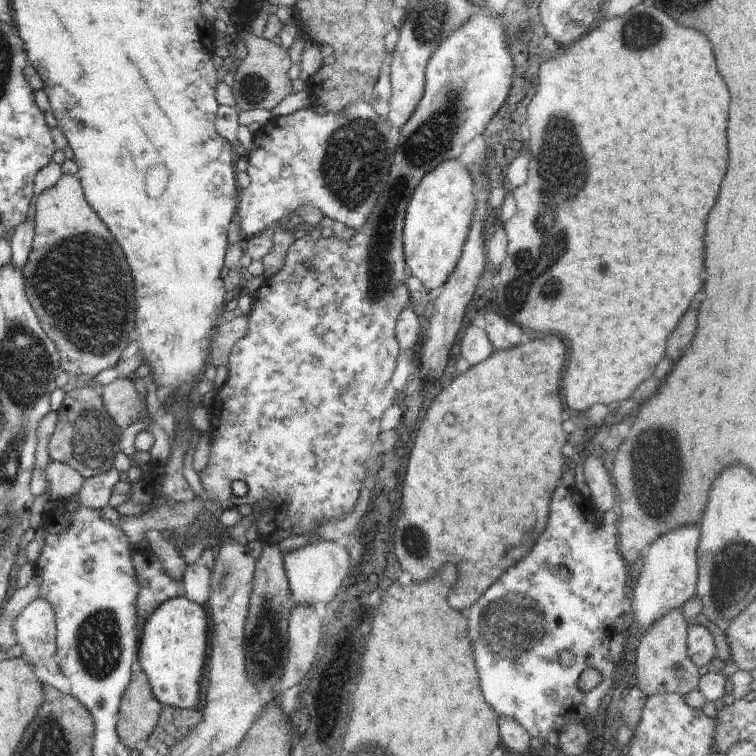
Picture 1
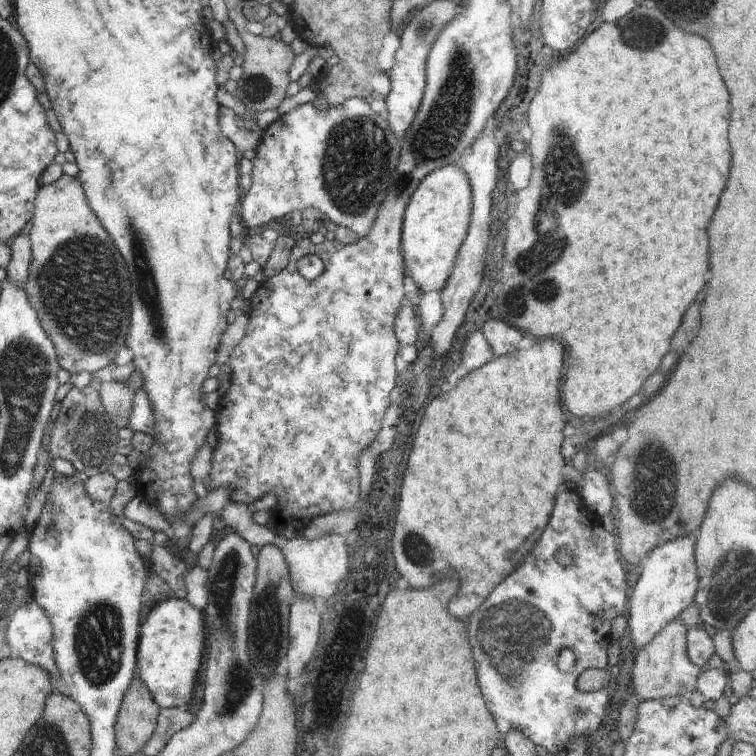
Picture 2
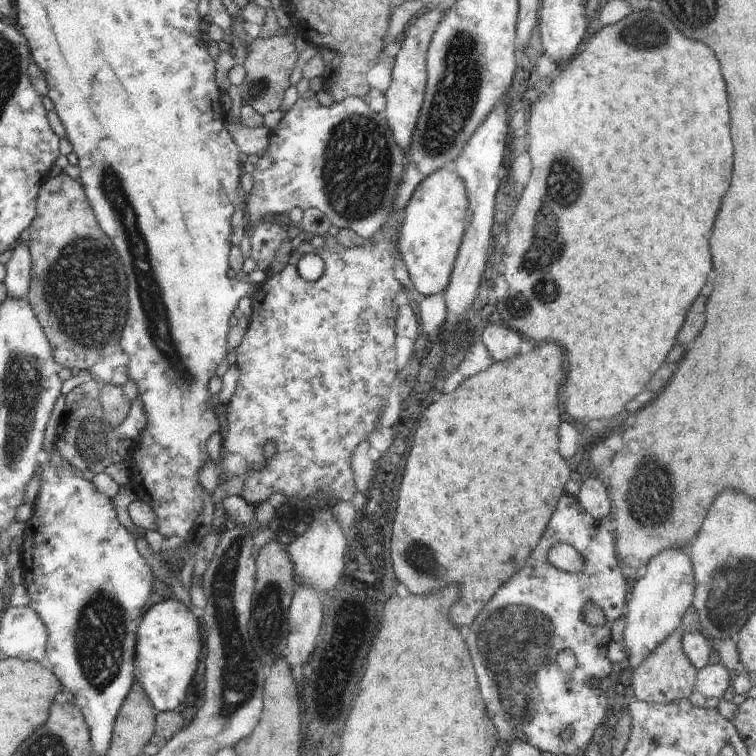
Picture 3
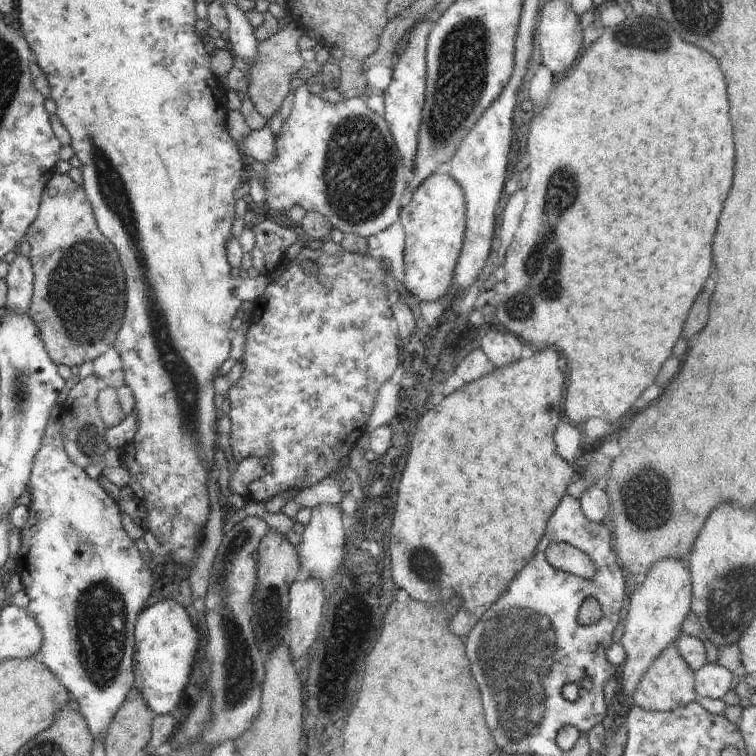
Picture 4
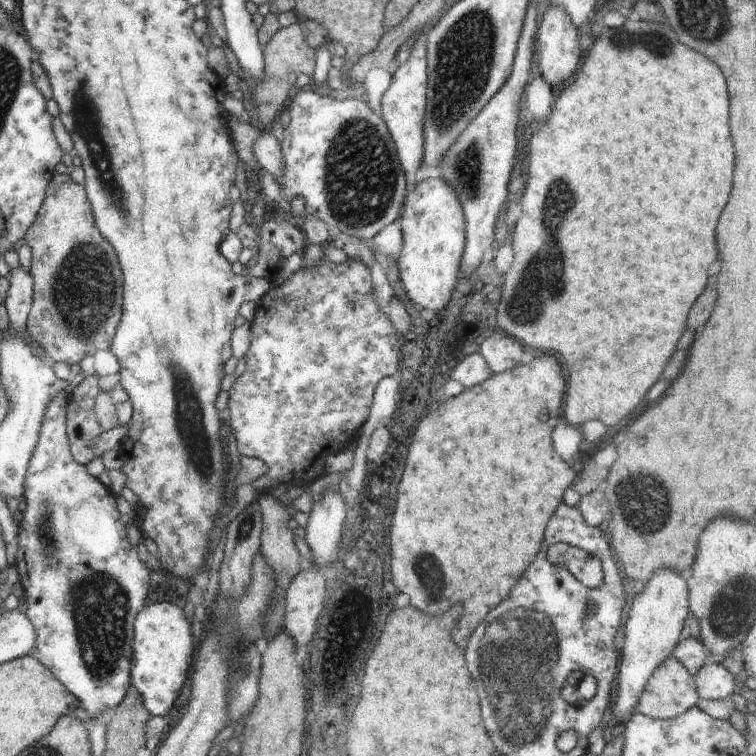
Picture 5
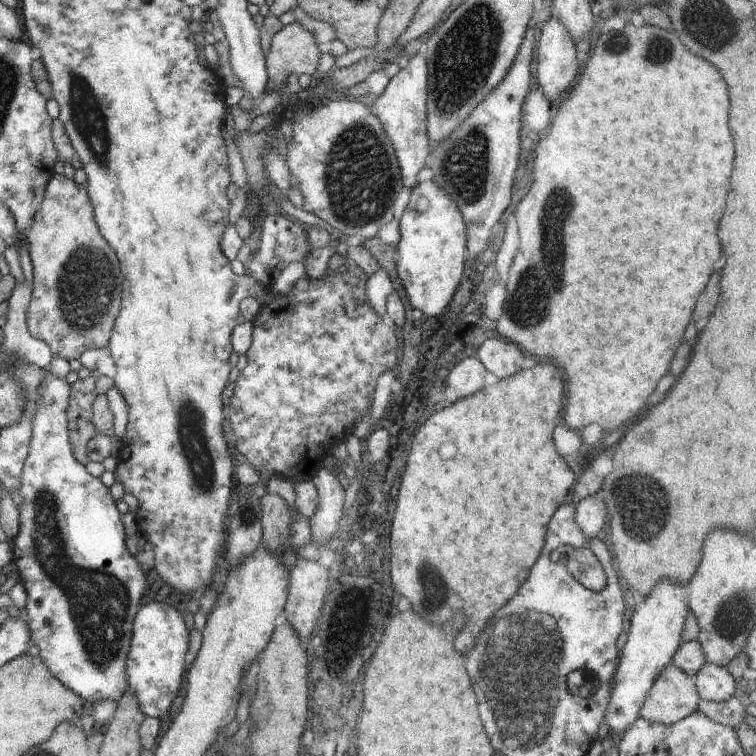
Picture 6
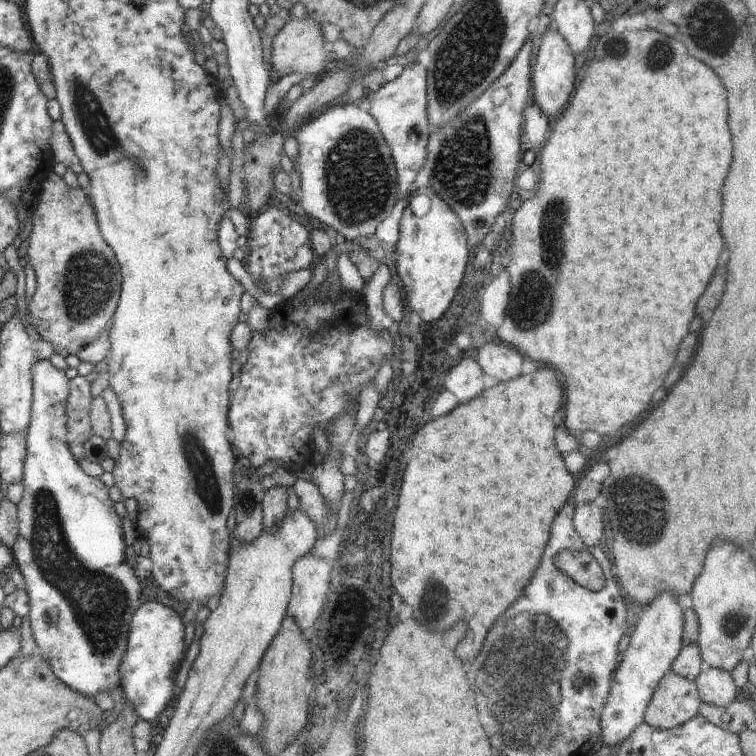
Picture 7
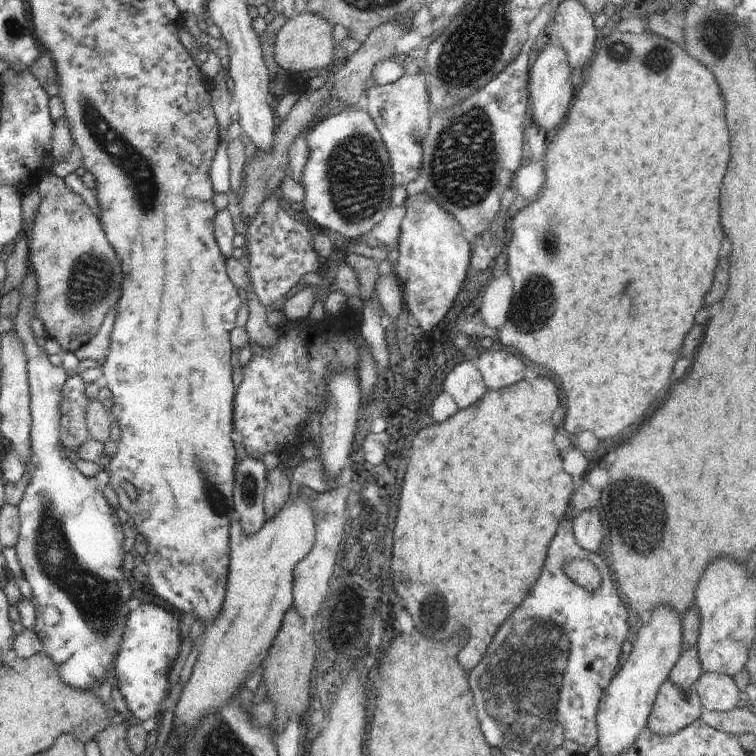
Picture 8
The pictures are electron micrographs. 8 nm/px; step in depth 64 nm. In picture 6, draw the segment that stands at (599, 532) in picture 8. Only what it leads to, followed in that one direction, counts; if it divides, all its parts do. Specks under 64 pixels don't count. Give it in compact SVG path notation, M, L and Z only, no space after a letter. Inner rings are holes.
M598 495L590 496L590 498L584 498L584 500L580 500L580 502L575 505L574 520L576 524L578 524L578 527L580 527L580 530L582 530L588 538L596 538L600 531L605 530L607 525L606 519L606 506L598 500Z

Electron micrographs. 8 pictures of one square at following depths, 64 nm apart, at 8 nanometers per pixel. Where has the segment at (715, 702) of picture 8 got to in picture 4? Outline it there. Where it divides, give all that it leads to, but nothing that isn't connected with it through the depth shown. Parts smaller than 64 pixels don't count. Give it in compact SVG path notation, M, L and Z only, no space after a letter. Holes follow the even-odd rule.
M706 663L693 675L698 696L709 699L722 699L734 684L734 674L720 663Z

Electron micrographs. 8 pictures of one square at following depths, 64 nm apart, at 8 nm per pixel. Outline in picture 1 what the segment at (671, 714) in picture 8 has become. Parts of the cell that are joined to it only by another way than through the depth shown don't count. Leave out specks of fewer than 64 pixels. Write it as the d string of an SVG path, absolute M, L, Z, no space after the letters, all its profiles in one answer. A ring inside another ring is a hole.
M682 609L667 612L659 621L653 622L640 636L640 644L636 650L637 686L647 696L664 693L686 695L699 685L698 667L687 653L687 620Z

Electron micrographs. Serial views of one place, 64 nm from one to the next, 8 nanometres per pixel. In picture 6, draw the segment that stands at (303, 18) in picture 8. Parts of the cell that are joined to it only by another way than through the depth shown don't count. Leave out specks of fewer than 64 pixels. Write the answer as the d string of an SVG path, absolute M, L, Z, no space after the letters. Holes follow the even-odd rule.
M292 22L272 38L265 62L269 88L280 90L292 75L311 76L317 71L321 53L312 31Z

